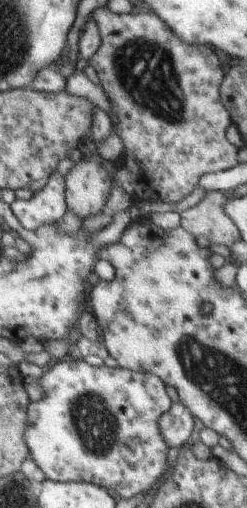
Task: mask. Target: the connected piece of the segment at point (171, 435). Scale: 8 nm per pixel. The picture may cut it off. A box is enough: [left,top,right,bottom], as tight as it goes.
[158,402,195,449]

